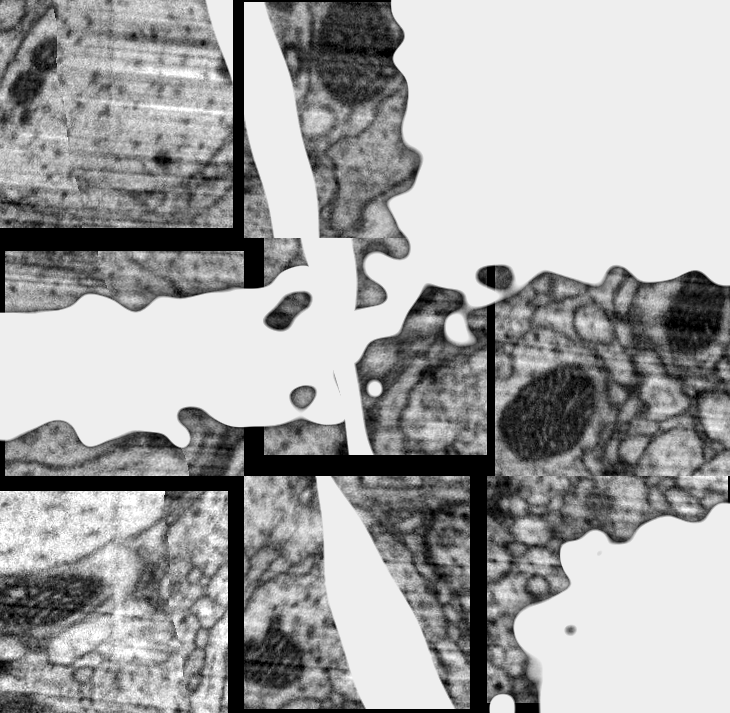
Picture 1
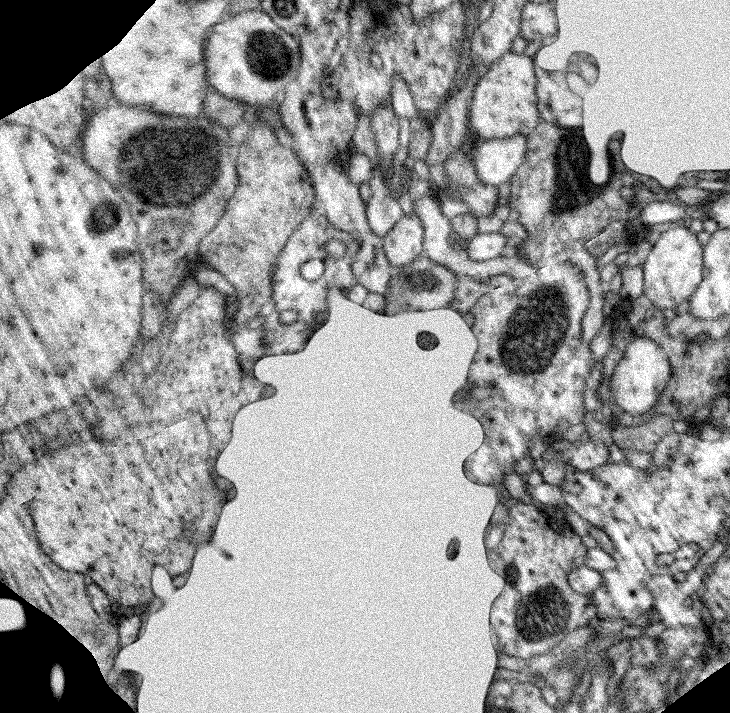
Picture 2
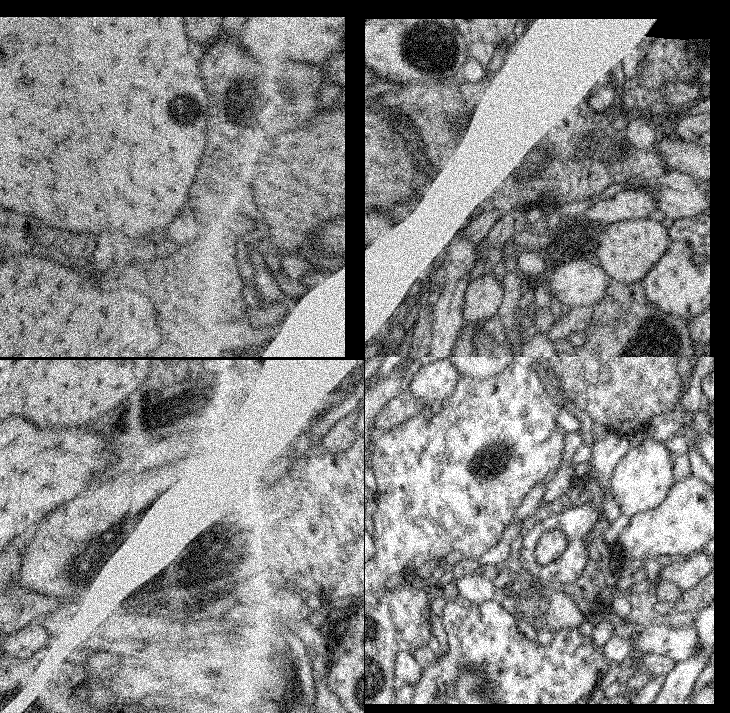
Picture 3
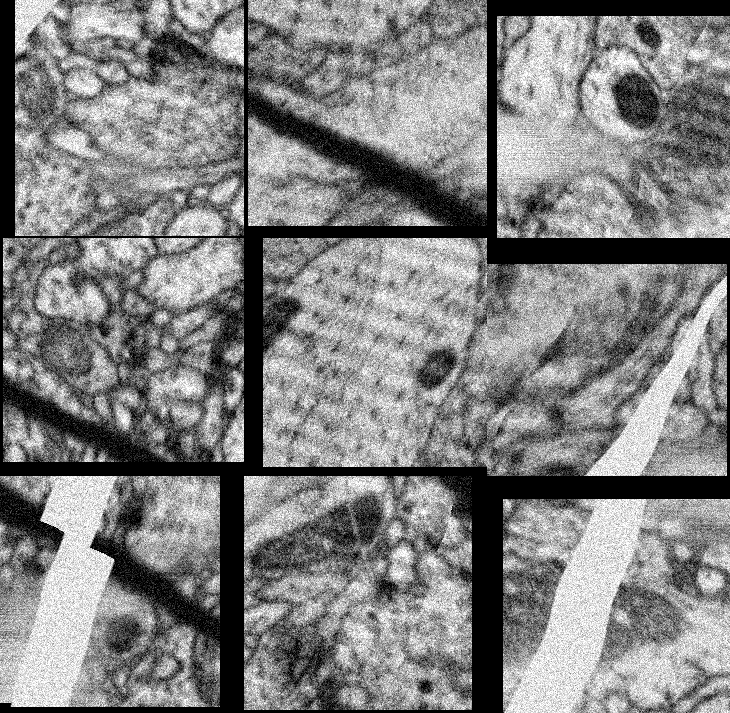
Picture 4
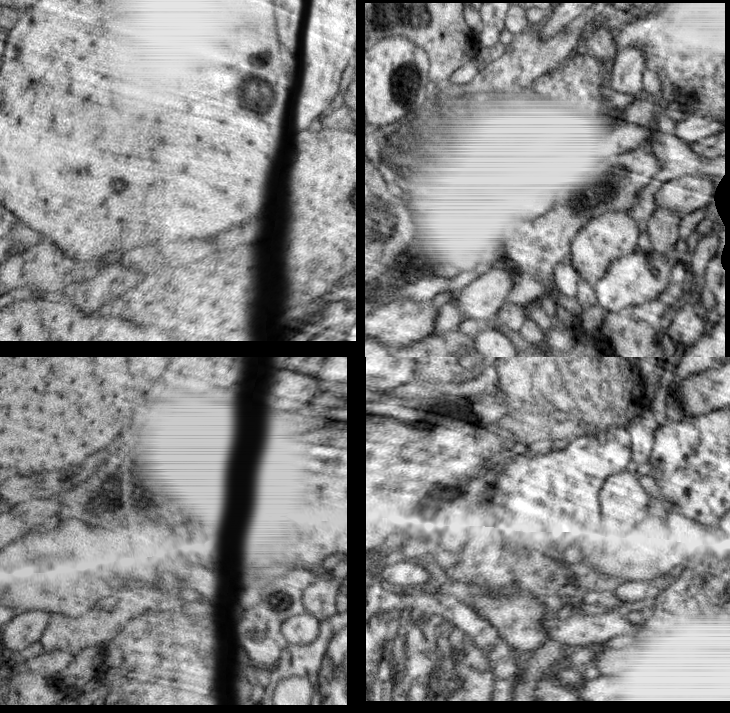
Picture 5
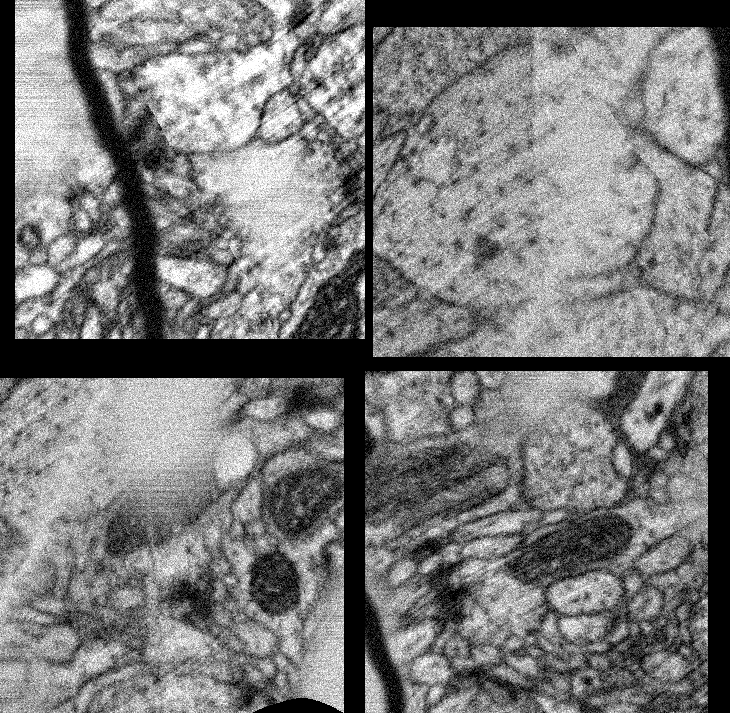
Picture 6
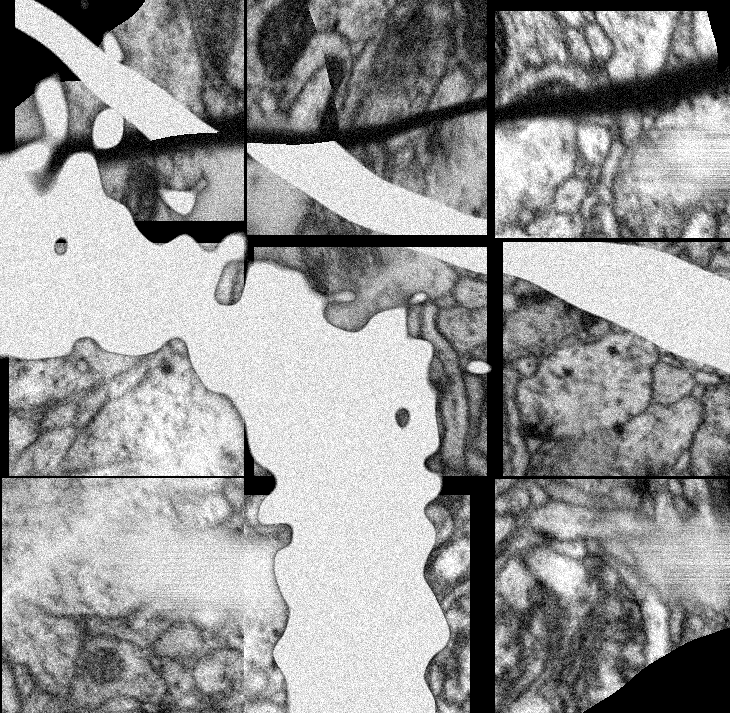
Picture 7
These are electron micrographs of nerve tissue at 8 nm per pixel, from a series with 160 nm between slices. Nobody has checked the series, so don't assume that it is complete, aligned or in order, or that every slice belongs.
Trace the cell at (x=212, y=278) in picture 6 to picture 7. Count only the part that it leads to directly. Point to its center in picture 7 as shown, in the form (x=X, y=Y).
(x=559, y=518)

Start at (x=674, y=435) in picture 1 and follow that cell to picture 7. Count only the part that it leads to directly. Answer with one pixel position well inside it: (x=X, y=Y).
(x=675, y=383)

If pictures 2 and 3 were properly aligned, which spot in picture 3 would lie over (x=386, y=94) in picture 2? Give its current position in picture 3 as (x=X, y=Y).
(x=548, y=175)

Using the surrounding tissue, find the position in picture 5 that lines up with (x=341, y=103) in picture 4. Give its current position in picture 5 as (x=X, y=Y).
(x=136, y=297)

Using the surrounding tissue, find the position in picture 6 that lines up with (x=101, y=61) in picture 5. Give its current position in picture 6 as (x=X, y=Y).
(x=491, y=143)

